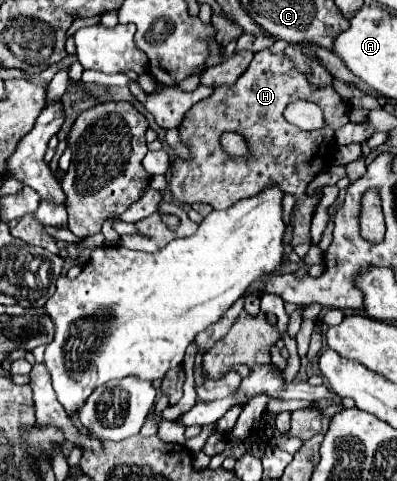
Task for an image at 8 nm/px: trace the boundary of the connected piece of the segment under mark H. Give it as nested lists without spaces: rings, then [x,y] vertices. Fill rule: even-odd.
[[[263,49],[253,57],[249,69],[245,69],[237,83],[233,83],[231,87],[215,87],[211,97],[199,101],[197,105],[193,105],[193,109],[189,109],[179,135],[191,151],[191,159],[175,159],[169,189],[181,203],[191,205],[195,201],[201,201],[209,203],[213,209],[227,209],[241,199],[261,193],[261,189],[277,185],[283,193],[295,195],[291,247],[309,243],[309,225],[319,197],[317,193],[307,195],[307,185],[327,169],[329,141],[333,139],[333,131],[347,123],[349,105],[343,103],[341,95],[333,87],[311,85],[285,53],[271,53],[269,49]],[[297,99],[317,103],[323,109],[327,125],[319,131],[303,131],[287,123],[283,109]],[[227,131],[235,131],[247,141],[247,155],[229,157],[227,153],[223,153],[219,137]]]

